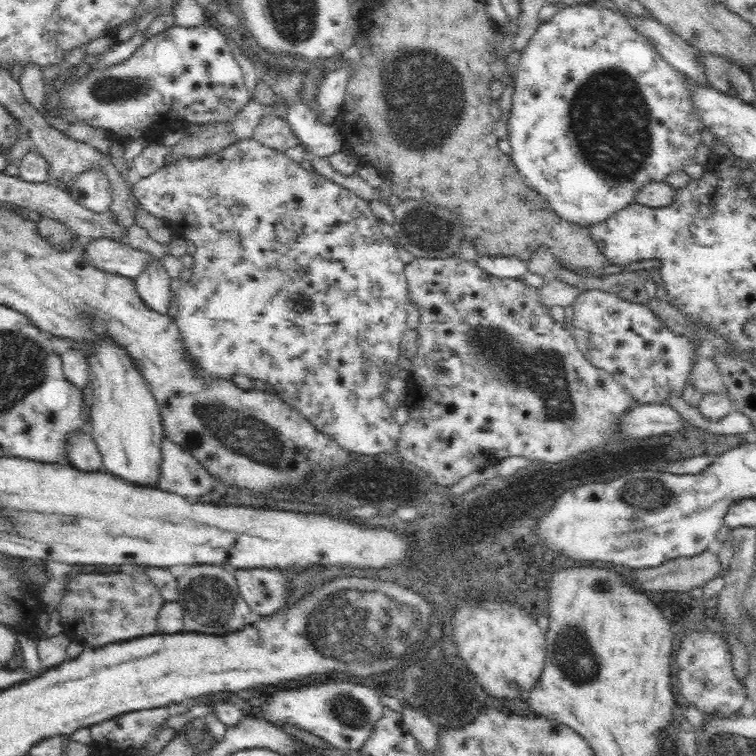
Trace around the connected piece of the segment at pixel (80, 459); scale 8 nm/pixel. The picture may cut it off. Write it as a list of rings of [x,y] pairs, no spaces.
[[[90,431],[79,436],[74,436],[70,440],[70,464],[81,472],[103,472],[103,458],[96,446],[96,443],[91,439]]]

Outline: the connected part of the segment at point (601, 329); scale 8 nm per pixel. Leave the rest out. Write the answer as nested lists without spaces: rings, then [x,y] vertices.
[[[588,288],[574,302],[574,338],[598,367],[630,387],[639,402],[666,402],[668,392],[681,394],[690,370],[694,346],[670,332],[646,305],[621,299],[616,293]]]

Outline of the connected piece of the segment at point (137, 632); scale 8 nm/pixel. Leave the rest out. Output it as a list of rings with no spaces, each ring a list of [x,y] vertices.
[[[143,572],[134,574],[134,578],[126,573],[85,573],[70,576],[66,586],[66,596],[59,604],[62,615],[64,633],[70,640],[76,641],[89,648],[106,646],[114,643],[126,643],[134,639],[160,632],[160,612],[164,610],[166,600],[160,594],[158,587]]]

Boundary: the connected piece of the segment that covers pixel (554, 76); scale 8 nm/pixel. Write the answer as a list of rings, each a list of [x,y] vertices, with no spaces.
[[[578,4],[561,6],[554,16],[538,25],[536,32],[521,52],[518,72],[512,95],[512,108],[508,118],[509,142],[512,146],[512,158],[520,166],[522,174],[528,178],[528,184],[538,188],[544,194],[554,209],[561,215],[572,220],[575,224],[587,226],[606,220],[614,212],[622,210],[628,204],[634,204],[634,192],[640,185],[656,180],[663,181],[663,176],[674,169],[682,168],[688,158],[694,158],[696,146],[700,144],[701,122],[695,115],[687,100],[687,90],[681,82],[680,72],[670,66],[657,52],[647,38],[635,34],[615,12],[606,8],[594,9],[588,5]]]

